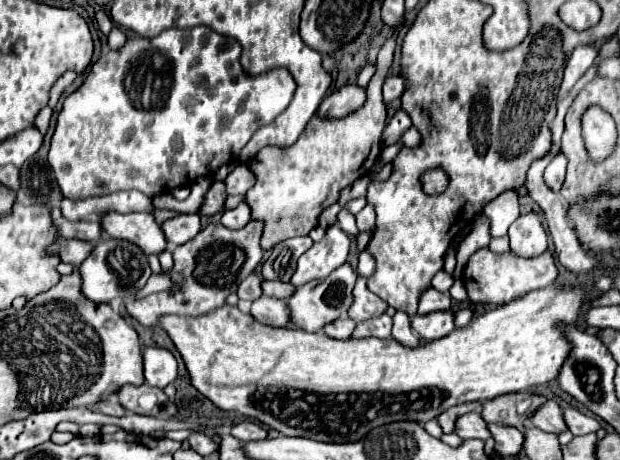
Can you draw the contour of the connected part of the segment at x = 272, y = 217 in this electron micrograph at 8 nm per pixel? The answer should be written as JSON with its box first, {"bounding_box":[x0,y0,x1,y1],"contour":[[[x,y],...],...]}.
{"bounding_box":[245,22,403,250],"contour":[[[403,22],[393,28],[391,38],[383,44],[377,56],[377,72],[367,86],[367,102],[337,120],[311,118],[297,142],[289,148],[275,150],[263,148],[251,162],[251,170],[257,176],[257,184],[245,194],[245,202],[253,210],[253,218],[265,220],[265,232],[261,238],[263,250],[273,248],[277,242],[295,236],[307,236],[317,226],[319,214],[337,202],[339,190],[353,184],[357,178],[371,172],[381,154],[381,134],[387,120],[385,102],[381,98],[381,84],[389,74],[397,36],[403,30]]]}

